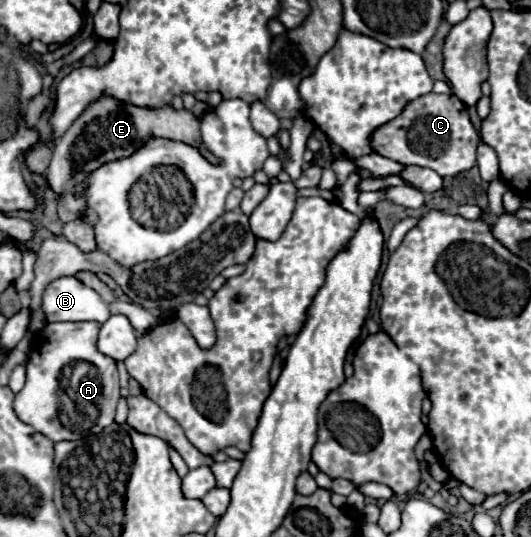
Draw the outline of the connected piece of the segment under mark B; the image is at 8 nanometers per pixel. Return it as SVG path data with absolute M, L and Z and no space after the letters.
M62 276L50 282L42 294L42 310L48 322L106 322L108 304L74 276Z

